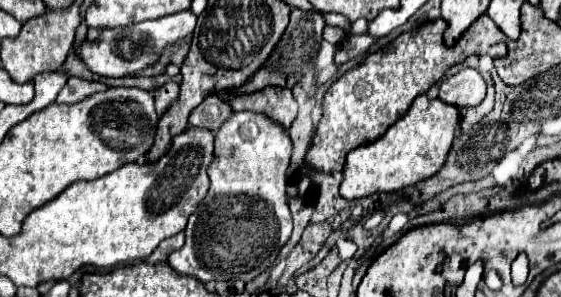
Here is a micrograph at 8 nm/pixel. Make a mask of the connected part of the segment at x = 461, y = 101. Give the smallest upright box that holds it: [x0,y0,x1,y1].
[438,68,486,108]

